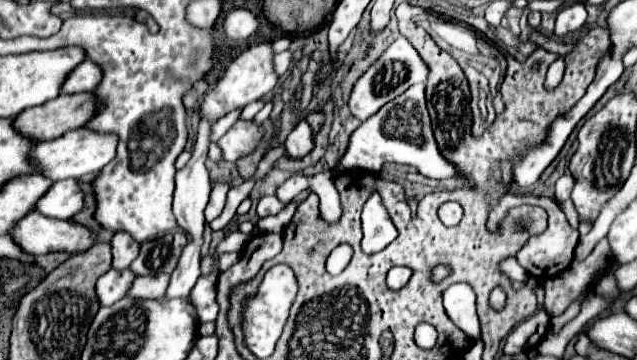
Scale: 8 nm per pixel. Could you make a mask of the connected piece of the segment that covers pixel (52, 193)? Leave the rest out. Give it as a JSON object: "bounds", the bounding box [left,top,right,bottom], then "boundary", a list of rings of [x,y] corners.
{"bounds":[36,179,84,219],"boundary":[[[64,179],[64,181],[56,181],[36,201],[36,209],[46,217],[70,219],[82,209],[82,203],[84,203],[84,193],[80,191],[78,181]]]}

